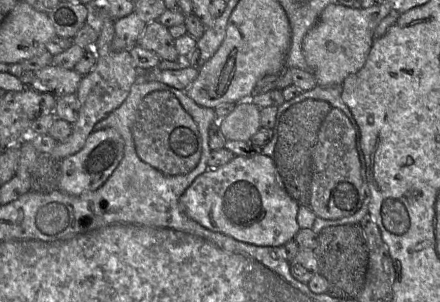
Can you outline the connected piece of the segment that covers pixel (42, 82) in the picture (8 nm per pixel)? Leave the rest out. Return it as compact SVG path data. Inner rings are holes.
M50 65L39 70L25 71L22 83L41 93L50 93L55 98L76 94L83 76L74 69Z

